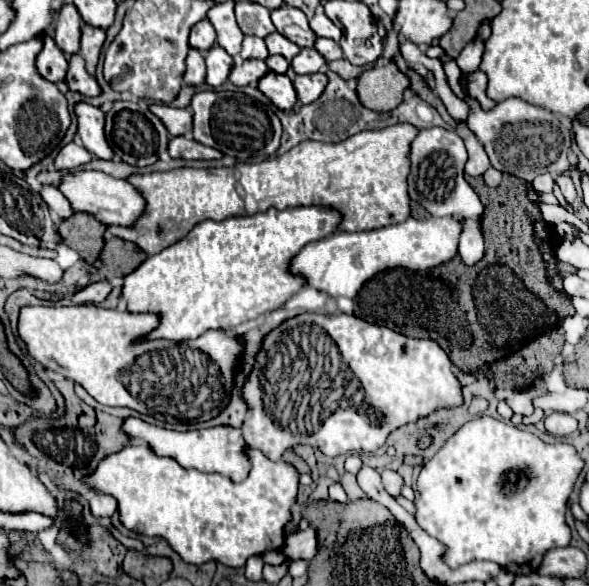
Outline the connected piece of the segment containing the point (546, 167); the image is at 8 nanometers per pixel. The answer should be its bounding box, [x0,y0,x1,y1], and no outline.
[441,55,573,183]

